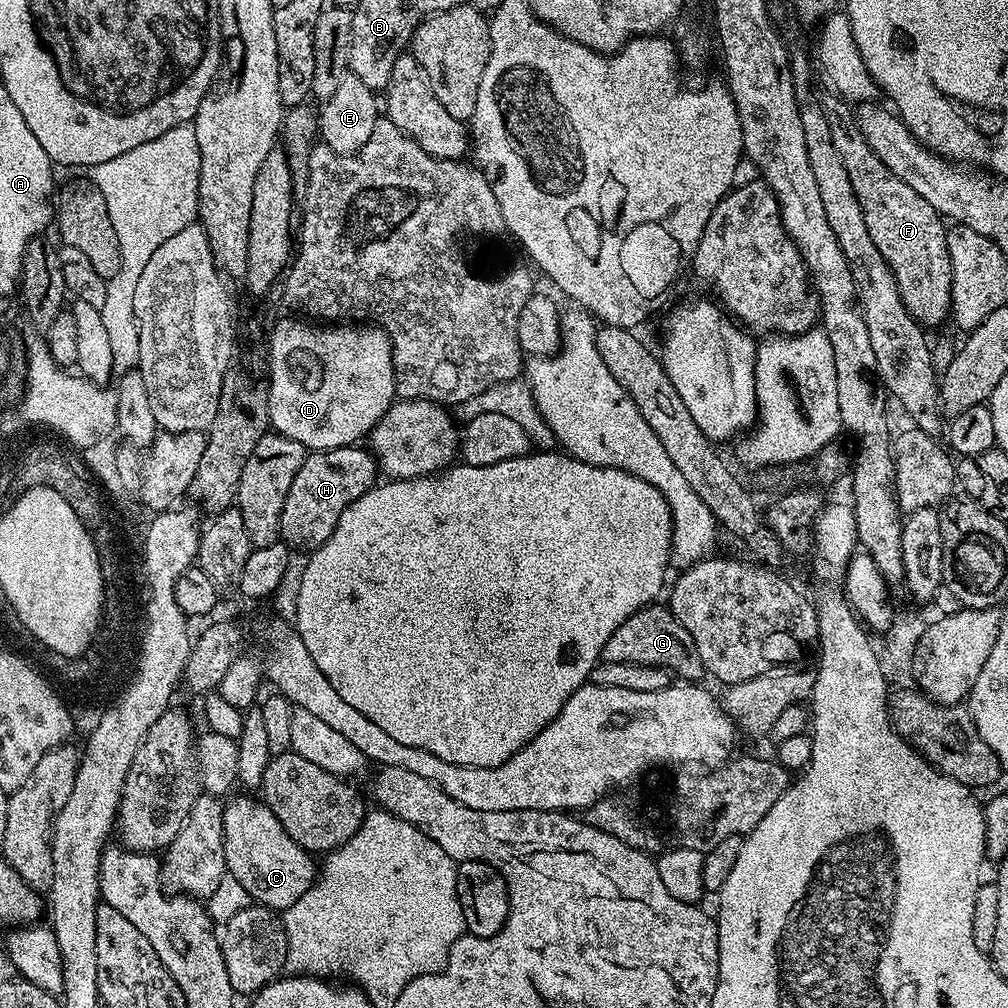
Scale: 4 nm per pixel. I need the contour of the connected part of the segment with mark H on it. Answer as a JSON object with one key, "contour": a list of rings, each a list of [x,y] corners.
{"contour":[[[364,446],[325,448],[309,451],[305,455],[302,466],[298,466],[298,474],[294,474],[294,482],[290,482],[286,506],[282,506],[280,540],[289,549],[296,551],[297,548],[303,554],[311,554],[322,547],[326,538],[334,534],[334,526],[338,526],[342,510],[346,510],[350,502],[362,498],[362,494],[377,483],[376,458],[367,447],[360,447]]]}

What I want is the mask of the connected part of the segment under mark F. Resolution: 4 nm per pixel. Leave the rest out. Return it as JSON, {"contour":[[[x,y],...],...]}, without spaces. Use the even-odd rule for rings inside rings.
{"contour":[[[835,95],[823,97],[822,103],[826,122],[830,124],[830,139],[834,142],[834,151],[842,158],[842,166],[846,166],[846,175],[850,177],[850,186],[854,186],[854,194],[858,194],[858,202],[862,206],[862,218],[866,218],[866,226],[870,230],[870,239],[882,258],[886,258],[890,270],[894,274],[894,282],[898,282],[898,294],[902,294],[902,302],[906,310],[921,326],[940,324],[949,319],[952,310],[952,267],[948,254],[948,238],[945,221],[922,198],[922,194],[914,194],[898,174],[894,174],[880,161],[878,154],[870,150],[866,138],[860,133],[856,124],[855,111],[843,99]]]}

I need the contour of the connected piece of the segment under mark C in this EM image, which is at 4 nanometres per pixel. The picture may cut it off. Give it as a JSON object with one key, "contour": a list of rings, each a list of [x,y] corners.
{"contour":[[[250,794],[240,795],[244,796],[233,795],[224,805],[224,867],[227,875],[236,878],[251,899],[263,907],[283,910],[294,906],[294,902],[298,902],[298,898],[302,898],[302,894],[306,894],[315,882],[318,875],[317,861],[312,861],[315,860],[313,853],[298,846],[298,842],[286,834],[282,822],[278,822],[267,804],[259,799],[254,800]]]}

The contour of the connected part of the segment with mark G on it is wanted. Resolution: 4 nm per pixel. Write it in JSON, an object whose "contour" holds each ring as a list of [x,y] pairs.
{"contour":[[[653,602],[647,608],[640,608],[630,614],[630,618],[626,618],[626,622],[622,622],[622,626],[618,626],[614,634],[610,634],[610,642],[606,642],[602,660],[605,664],[663,668],[673,677],[681,676],[679,679],[684,682],[699,681],[699,676],[706,672],[702,658],[694,646],[694,638],[690,638],[686,626],[682,626],[682,622],[674,618],[671,608],[660,602]]]}

